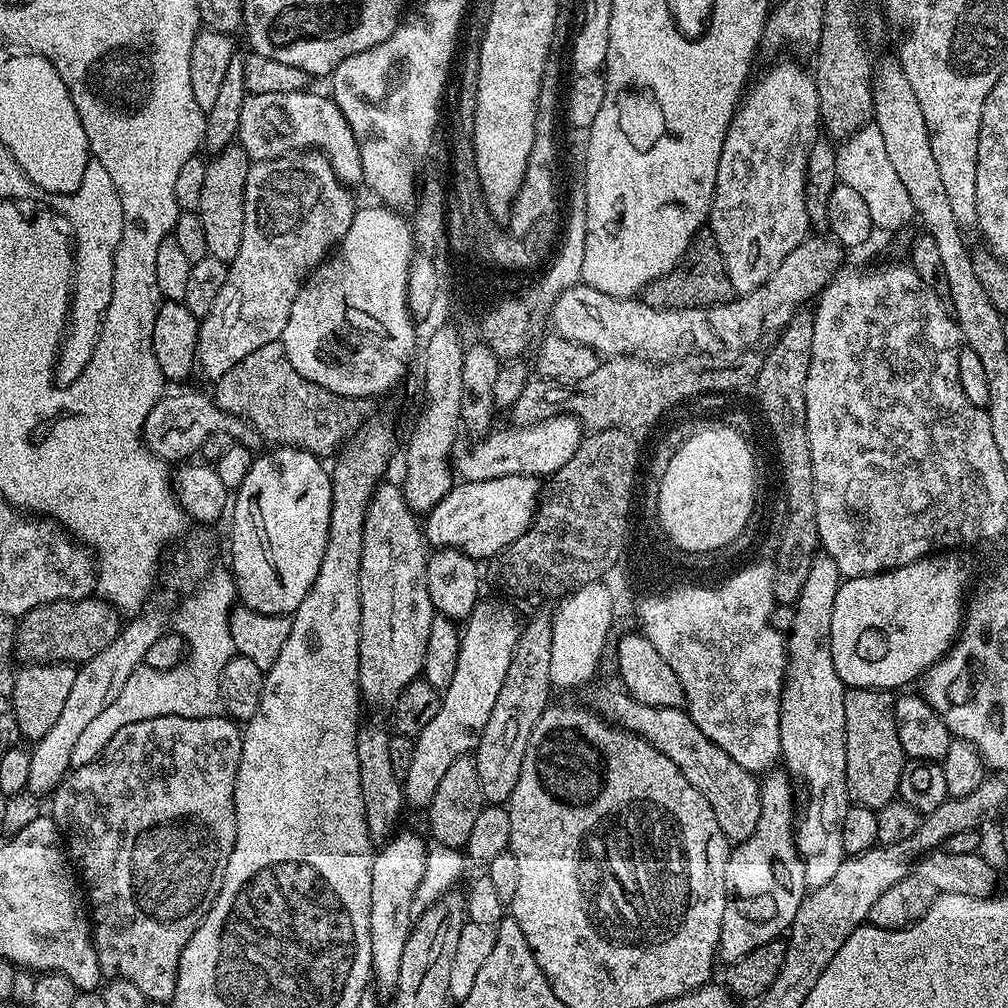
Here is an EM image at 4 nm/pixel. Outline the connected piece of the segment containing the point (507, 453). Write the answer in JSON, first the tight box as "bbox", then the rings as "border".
{"bbox":[454,414,582,482],"border":[[[557,414],[534,425],[507,427],[501,432],[489,431],[483,438],[475,441],[473,448],[468,448],[461,456],[459,453],[455,457],[454,472],[461,481],[482,482],[507,476],[548,478],[574,457],[582,439],[582,425],[571,414]]]}

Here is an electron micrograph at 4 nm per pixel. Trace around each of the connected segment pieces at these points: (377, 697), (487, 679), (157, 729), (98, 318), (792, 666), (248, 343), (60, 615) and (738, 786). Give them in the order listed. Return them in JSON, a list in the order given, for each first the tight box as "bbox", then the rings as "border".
[{"bbox":[358,483,434,709],"border":[[[399,483],[377,484],[364,515],[360,583],[360,645],[358,678],[360,694],[378,707],[387,709],[410,681],[423,673],[426,641],[434,609],[426,590],[428,556],[422,524],[404,498]]]},{"bbox":[402,600,522,809],"border":[[[478,600],[464,622],[453,681],[441,695],[439,710],[433,721],[414,738],[413,761],[410,762],[409,773],[402,780],[405,803],[409,807],[427,809],[446,771],[458,757],[469,755],[478,745],[522,627],[522,620],[513,608],[515,605],[500,600]]]},{"bbox":[50,714,243,1005],"border":[[[224,714],[206,718],[174,716],[146,718],[145,721],[130,722],[129,725],[122,726],[93,761],[73,767],[51,793],[50,815],[52,821],[56,823],[56,829],[62,834],[67,855],[86,889],[86,900],[90,905],[90,923],[96,942],[100,975],[108,980],[134,982],[134,986],[138,986],[138,990],[142,990],[145,1001],[157,1000],[158,1003],[164,1005],[172,1001],[174,986],[178,982],[178,962],[182,958],[182,950],[186,950],[186,942],[190,942],[190,938],[194,938],[194,930],[203,922],[204,916],[222,890],[226,862],[230,862],[230,850],[234,850],[234,838],[236,837],[234,786],[242,758],[243,745],[241,725]]]},{"bbox":[47,158,124,386],"border":[[[95,158],[89,159],[86,174],[82,174],[82,186],[78,186],[76,192],[71,192],[69,196],[49,195],[47,200],[53,213],[68,219],[67,227],[74,241],[72,302],[54,377],[57,385],[67,386],[86,370],[90,354],[94,354],[94,346],[100,337],[104,315],[110,306],[110,290],[114,288],[114,254],[118,250],[118,242],[122,242],[124,229],[122,202],[118,190],[112,188],[112,181],[108,179],[106,166]]]},{"bbox":[780,554,850,889],"border":[[[823,554],[817,555],[810,566],[810,572],[806,574],[806,582],[802,585],[802,592],[798,594],[796,603],[791,609],[792,612],[792,629],[787,629],[786,643],[788,645],[788,665],[784,667],[784,689],[780,695],[780,757],[783,767],[786,769],[793,781],[798,782],[804,787],[804,804],[799,805],[798,819],[796,821],[796,849],[800,855],[800,861],[804,863],[804,878],[809,889],[822,886],[834,876],[838,866],[842,866],[842,862],[846,859],[846,853],[842,846],[842,822],[846,819],[846,810],[850,806],[848,798],[848,787],[846,786],[846,706],[844,705],[844,694],[846,686],[842,682],[842,678],[838,678],[838,674],[834,670],[834,658],[830,650],[830,618],[834,618],[834,598],[838,594],[842,583],[842,577],[838,566],[830,557]]]},{"bbox":[196,150,358,381],"border":[[[305,150],[289,155],[286,163],[288,163],[288,168],[284,165],[284,162],[277,163],[274,160],[257,160],[249,163],[248,173],[246,174],[246,190],[244,191],[242,246],[238,246],[238,254],[228,264],[228,277],[222,286],[222,291],[218,294],[218,299],[214,301],[214,306],[210,306],[210,314],[206,314],[200,320],[200,329],[198,330],[196,362],[199,371],[201,373],[204,371],[209,376],[209,381],[220,380],[222,374],[226,374],[226,370],[230,370],[230,366],[238,366],[238,362],[242,362],[242,358],[246,358],[246,354],[254,354],[254,350],[258,350],[267,344],[277,343],[283,337],[286,322],[290,316],[290,306],[294,302],[298,290],[307,280],[308,273],[315,270],[319,264],[324,263],[329,253],[340,243],[340,239],[346,234],[346,230],[350,230],[350,222],[354,222],[354,214],[358,207],[357,201],[352,201],[352,196],[348,193],[351,192],[349,185],[343,184],[336,177],[327,156],[315,150]]]},{"bbox":[15,595,122,666],"border":[[[95,595],[81,600],[59,600],[38,606],[19,617],[16,625],[15,659],[29,664],[70,664],[79,666],[106,650],[122,627],[121,613],[113,604]]]},{"bbox":[587,687,760,842],"border":[[[619,687],[591,688],[587,689],[587,707],[596,715],[603,716],[609,724],[615,724],[625,732],[633,732],[650,742],[650,746],[662,750],[662,754],[666,754],[666,758],[682,770],[686,782],[690,782],[690,786],[694,786],[694,790],[701,792],[706,802],[710,802],[714,818],[718,818],[718,826],[722,826],[722,834],[729,842],[739,842],[754,834],[754,826],[758,826],[760,817],[760,780],[738,766],[721,748],[714,746],[714,742],[710,742],[710,738],[694,726],[683,707],[663,708],[643,704]]]}]

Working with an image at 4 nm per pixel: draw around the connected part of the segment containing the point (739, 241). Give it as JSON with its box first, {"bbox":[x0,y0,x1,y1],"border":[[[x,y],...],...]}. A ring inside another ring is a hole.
{"bbox":[707,64,821,294],"border":[[[776,64],[756,85],[753,83],[732,117],[722,154],[718,158],[716,189],[712,195],[712,211],[708,213],[707,227],[717,239],[718,250],[724,260],[726,274],[736,294],[753,292],[809,235],[806,214],[807,156],[821,125],[820,99],[813,73],[800,64]]]}

